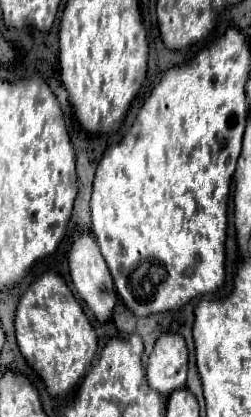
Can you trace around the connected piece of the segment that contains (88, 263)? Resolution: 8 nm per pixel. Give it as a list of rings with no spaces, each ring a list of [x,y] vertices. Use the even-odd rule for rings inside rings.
[[[84,233],[84,235],[80,235],[78,241],[74,241],[74,245],[70,249],[70,255],[68,255],[68,261],[70,261],[70,277],[72,277],[72,283],[74,283],[76,291],[78,291],[78,295],[86,301],[86,305],[90,307],[90,311],[94,313],[94,317],[100,323],[108,323],[110,317],[112,317],[114,305],[118,301],[118,295],[116,295],[112,275],[110,275],[110,271],[106,267],[106,261],[104,261],[92,233]]]

